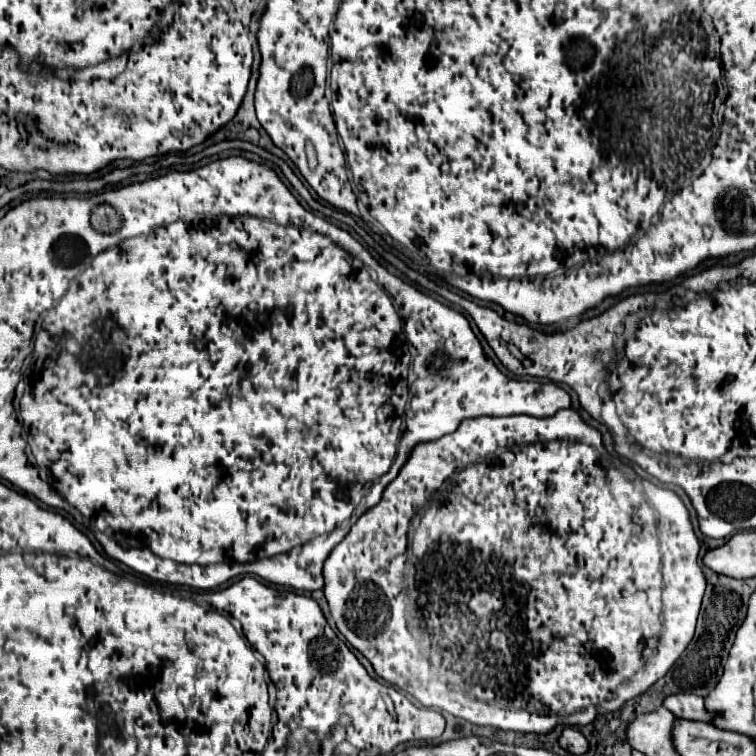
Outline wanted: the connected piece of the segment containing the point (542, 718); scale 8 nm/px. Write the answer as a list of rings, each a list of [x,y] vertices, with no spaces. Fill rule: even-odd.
[[[563,409],[547,419],[531,419],[531,415],[511,415],[511,417],[483,415],[479,419],[463,419],[463,423],[451,435],[443,435],[443,439],[435,439],[431,443],[417,443],[411,449],[411,455],[407,463],[401,467],[399,475],[387,485],[383,499],[375,507],[371,507],[371,511],[365,511],[351,527],[351,531],[345,535],[343,543],[339,543],[335,551],[331,551],[323,567],[323,577],[325,577],[323,593],[329,603],[331,617],[337,629],[343,633],[343,637],[373,665],[375,673],[383,681],[407,691],[423,707],[447,711],[473,725],[481,725],[481,727],[489,725],[495,729],[517,731],[517,733],[545,735],[551,733],[557,725],[569,725],[569,727],[587,725],[599,713],[619,711],[629,699],[645,691],[645,687],[639,683],[641,677],[649,677],[647,679],[647,687],[649,687],[653,677],[657,681],[671,669],[671,665],[687,649],[695,633],[695,623],[699,617],[701,599],[707,585],[703,569],[697,561],[701,543],[693,531],[687,507],[671,489],[653,483],[645,483],[645,487],[647,487],[645,489],[647,497],[643,495],[643,479],[639,475],[631,477],[627,471],[615,465],[613,457],[603,447],[599,429],[585,423],[575,409]],[[419,507],[421,507],[421,521],[413,533],[411,551],[407,551],[407,571],[403,575],[405,549],[409,539],[407,537],[409,521],[413,515],[419,513]],[[407,623],[411,623],[411,629],[417,629],[417,633],[425,633],[423,639],[429,639],[429,647],[411,633]]]

